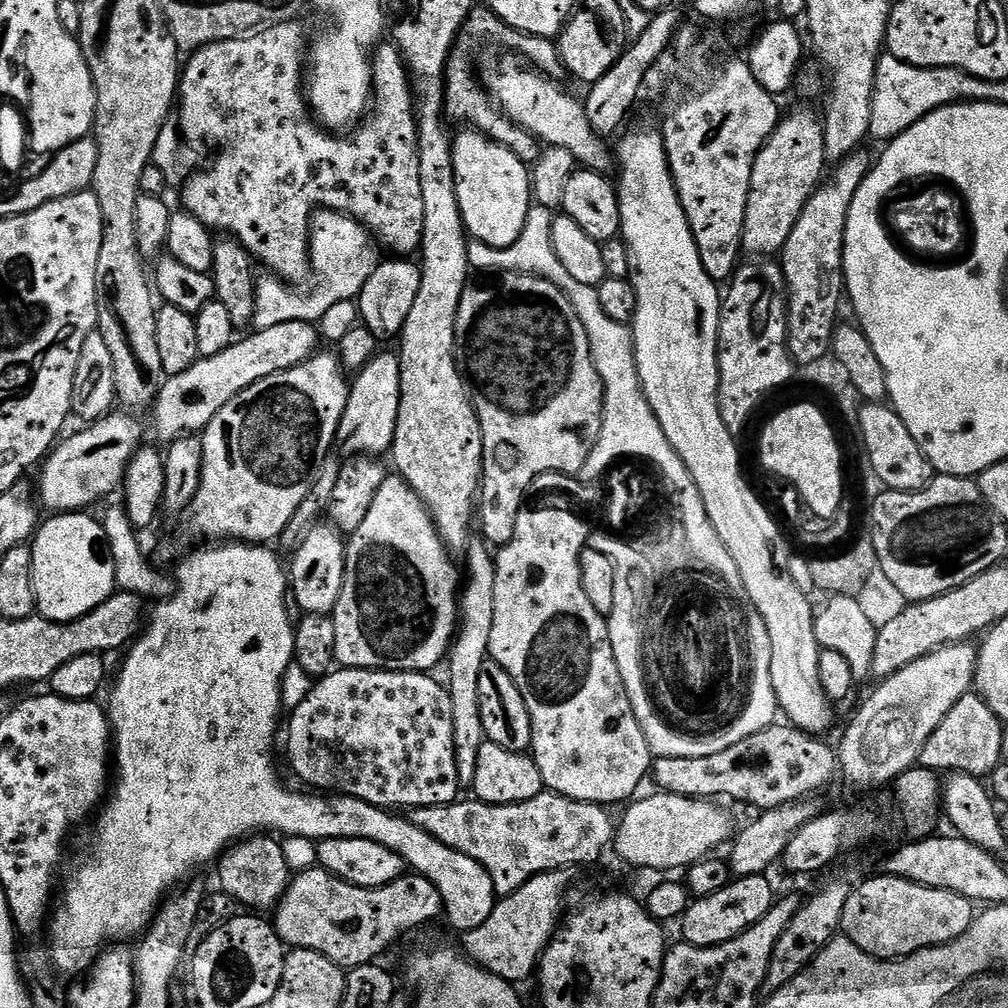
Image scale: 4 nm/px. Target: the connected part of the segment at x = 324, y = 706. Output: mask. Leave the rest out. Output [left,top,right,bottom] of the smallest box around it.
[286,668,462,810]

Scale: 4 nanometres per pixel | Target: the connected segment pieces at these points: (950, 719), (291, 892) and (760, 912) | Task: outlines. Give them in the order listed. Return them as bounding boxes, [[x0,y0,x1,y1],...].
[[918,692,1004,778],[274,867,445,970],[682,874,774,948]]

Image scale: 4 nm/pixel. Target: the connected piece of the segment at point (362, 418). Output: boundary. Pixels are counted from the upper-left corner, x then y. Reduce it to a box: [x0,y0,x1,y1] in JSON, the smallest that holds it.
[339,351,400,458]

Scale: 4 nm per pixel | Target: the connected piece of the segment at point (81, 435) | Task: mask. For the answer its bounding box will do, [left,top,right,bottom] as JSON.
[38,414,144,514]

